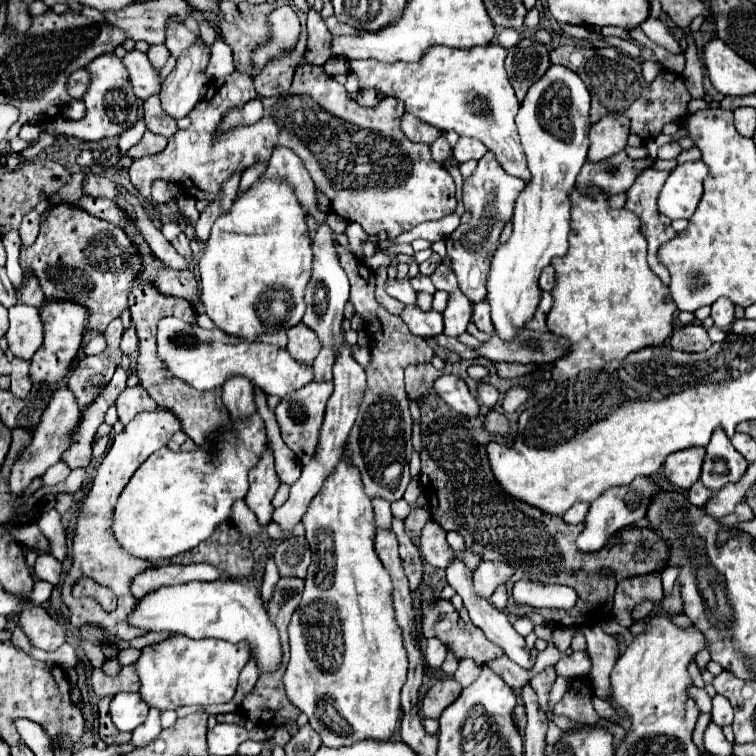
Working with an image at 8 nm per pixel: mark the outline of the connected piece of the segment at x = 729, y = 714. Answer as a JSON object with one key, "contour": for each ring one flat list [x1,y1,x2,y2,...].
{"contour":[[716,695,712,699,712,721,716,721,720,727,724,725,730,725,732,723,732,717,734,717,734,709,730,705,730,701,722,695]]}

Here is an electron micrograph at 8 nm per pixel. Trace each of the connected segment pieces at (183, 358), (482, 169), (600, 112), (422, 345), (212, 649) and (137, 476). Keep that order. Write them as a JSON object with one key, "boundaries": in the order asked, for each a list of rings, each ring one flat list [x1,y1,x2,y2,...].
{"boundaries":[[[164,317,158,321,158,355,166,363,168,371,200,391,210,391,234,375,244,375,266,395,284,397,286,393,296,391,314,379,312,365,298,363,294,357,290,357,286,347,248,343,246,339,224,335,220,329,208,331,198,325,188,325,176,317]],[[486,153,480,161,478,167,470,177,464,179,464,207,466,211,472,213,470,223,460,225,450,237,446,237,446,251,452,261,452,269,458,279,460,291,472,301,480,303,486,297,486,279,490,271,490,259,494,251,498,249,498,237,506,225,506,221,512,217,514,203,524,189,524,181,518,177,512,177,504,173,492,153]],[[556,47,550,51,552,63,566,65,572,69,588,87,592,95,592,111,590,119,596,123,604,115,626,115,632,125,630,131,644,137,644,139,656,139,662,133,662,127,666,123,676,123,682,119,682,115,688,111,688,101,692,99,684,79,676,73,666,71,666,75,658,75,654,83,646,83,642,77,642,67,638,61,634,61,628,55,620,55,616,49,582,49,582,47]],[[346,247,336,249,342,269,350,279,350,297,354,311,364,319,364,329,370,329,370,353,372,361,366,365,366,393,360,401,360,411,354,423,354,431,360,435,348,437,346,457,360,471,366,495,394,503,402,499,406,485,410,483,410,457,412,457,412,417,408,395,404,391,404,369,412,363,426,363,432,359,434,351,428,341,416,337,408,331,398,315,390,315,374,299,374,273,364,261,356,259]],[[174,635,152,647,144,647,136,661,136,671,142,681,140,695,148,707,160,711,178,709,182,705,212,705,228,703,238,687,238,675,248,663,250,651,246,643,228,643,224,639,188,639,186,635]],[[252,413,252,417,240,421,232,419,232,427,218,429,216,433,210,435,208,443,210,447,198,445,192,451,180,453,162,447,160,451,150,455,132,475,130,483,126,485,116,503,116,515,112,525,118,543,124,549,128,549,128,553,158,563,194,549,198,543,206,541,218,525,228,523,232,519,232,503,244,499,244,495,248,493,248,471,260,461,260,457,266,451,264,421,260,419,258,413]]]}

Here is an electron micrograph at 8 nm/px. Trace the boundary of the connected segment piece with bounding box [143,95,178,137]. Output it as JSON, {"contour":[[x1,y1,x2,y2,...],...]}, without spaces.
{"contour":[[152,95,146,103,143,103,143,112,144,117,146,117,146,127,152,133,160,133,164,137,172,137,178,131,176,121,170,115,166,115,166,111,162,109,158,95]]}

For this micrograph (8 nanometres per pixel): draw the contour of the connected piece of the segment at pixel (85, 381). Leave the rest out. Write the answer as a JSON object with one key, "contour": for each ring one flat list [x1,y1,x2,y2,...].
{"contour":[[120,319,112,321,104,331,104,337,108,341,106,351,102,351,100,355,84,357,76,365,72,365,72,371,68,373,68,387,76,395,80,409,92,403,96,395,100,395,100,391,112,379,116,367,120,365,122,333,124,333,122,321]]}

